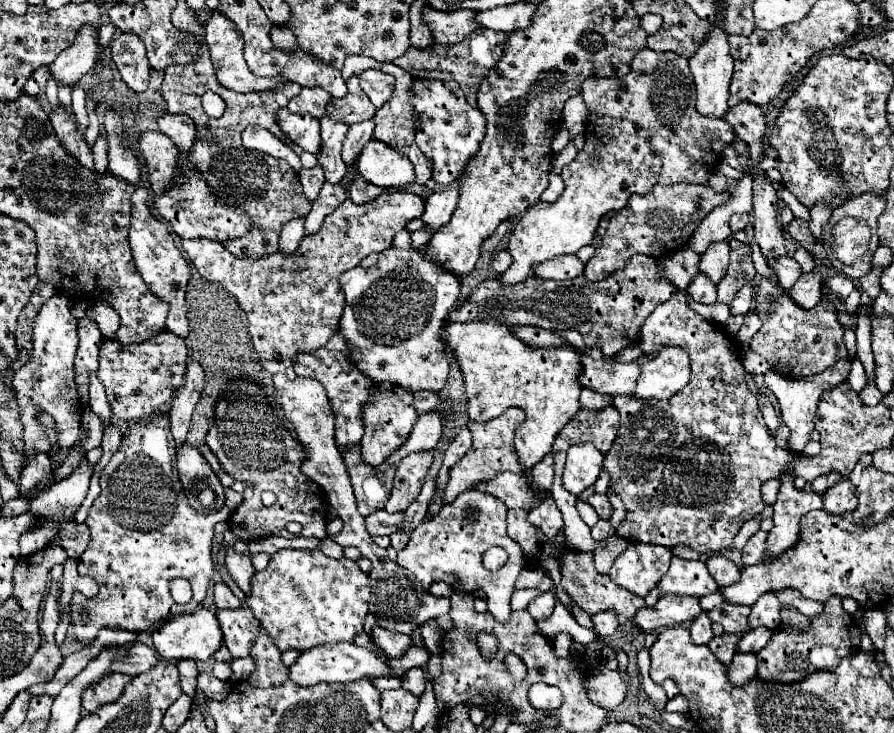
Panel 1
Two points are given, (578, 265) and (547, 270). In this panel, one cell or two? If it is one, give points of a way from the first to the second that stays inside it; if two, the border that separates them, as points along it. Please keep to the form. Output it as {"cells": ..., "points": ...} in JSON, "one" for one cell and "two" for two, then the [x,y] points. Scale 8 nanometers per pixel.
{"cells":"one","points":[[563,266]]}

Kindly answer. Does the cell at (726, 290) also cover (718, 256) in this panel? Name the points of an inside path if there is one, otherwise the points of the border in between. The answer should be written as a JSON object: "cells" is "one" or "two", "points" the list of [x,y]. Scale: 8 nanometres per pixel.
{"cells":"two","points":[[716,286],[720,283],[720,280],[723,280],[723,277],[726,275],[727,269],[729,267],[731,248],[729,247],[728,240]]}

